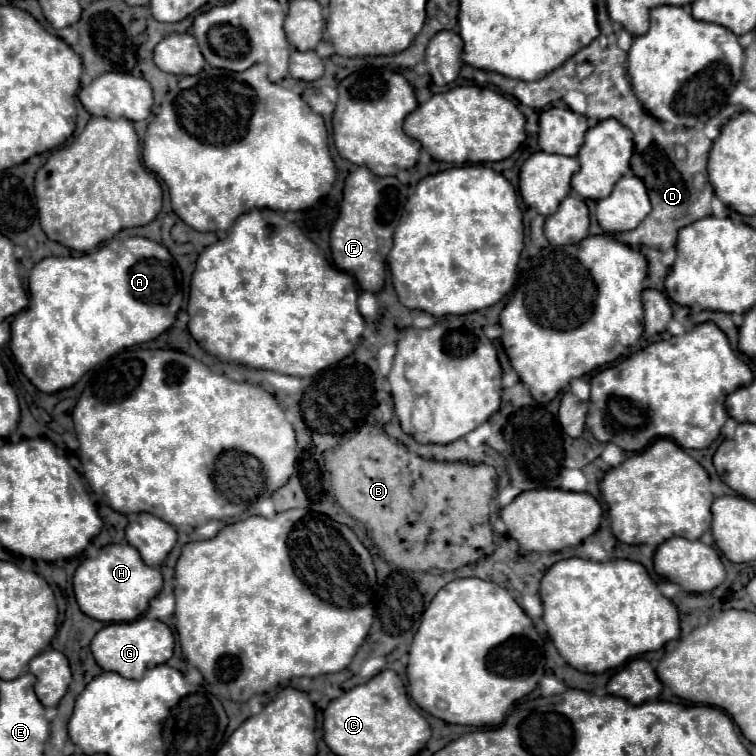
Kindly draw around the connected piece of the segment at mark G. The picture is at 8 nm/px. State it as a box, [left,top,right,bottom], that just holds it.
[90,618,174,680]

